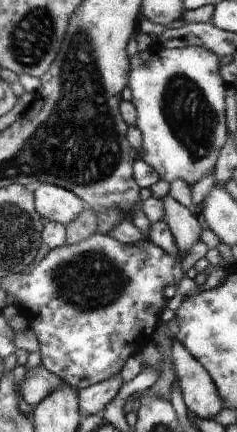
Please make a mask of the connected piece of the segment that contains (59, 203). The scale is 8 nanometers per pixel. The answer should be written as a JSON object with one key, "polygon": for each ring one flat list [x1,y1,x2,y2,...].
{"polygon":[[40,182,38,189,32,192,35,197,35,211,65,227,73,222,83,211,84,203,60,186]]}

